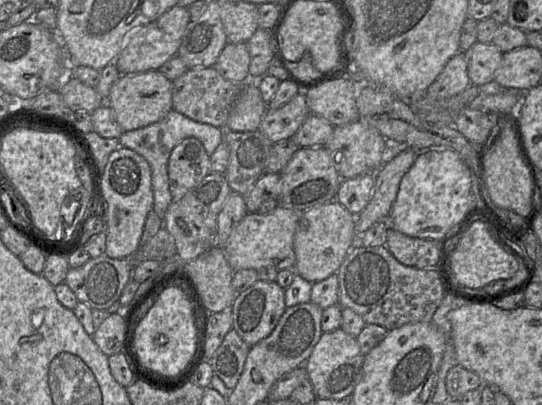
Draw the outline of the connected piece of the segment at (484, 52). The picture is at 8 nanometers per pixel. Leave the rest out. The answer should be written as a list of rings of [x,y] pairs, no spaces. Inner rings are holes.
[[[477,41],[464,54],[471,84],[480,86],[494,81],[494,73],[503,56],[498,47],[492,43],[484,44]]]

